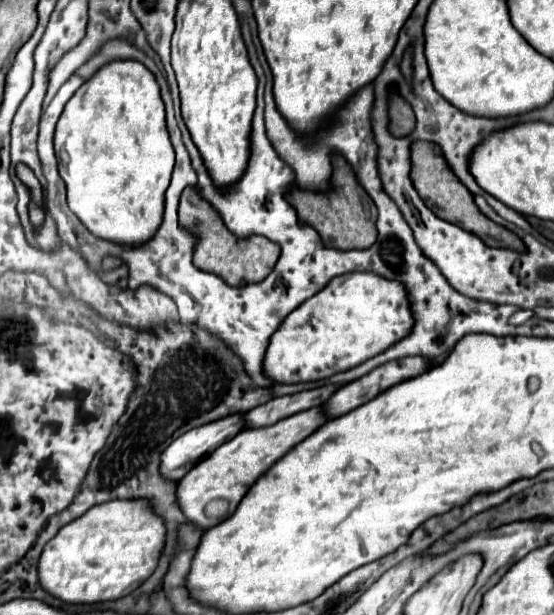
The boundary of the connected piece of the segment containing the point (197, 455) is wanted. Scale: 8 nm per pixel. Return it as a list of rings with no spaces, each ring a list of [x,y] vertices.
[[[230,415],[190,429],[174,439],[160,455],[160,475],[168,481],[180,481],[200,459],[242,431],[238,419],[242,419],[242,415]]]

